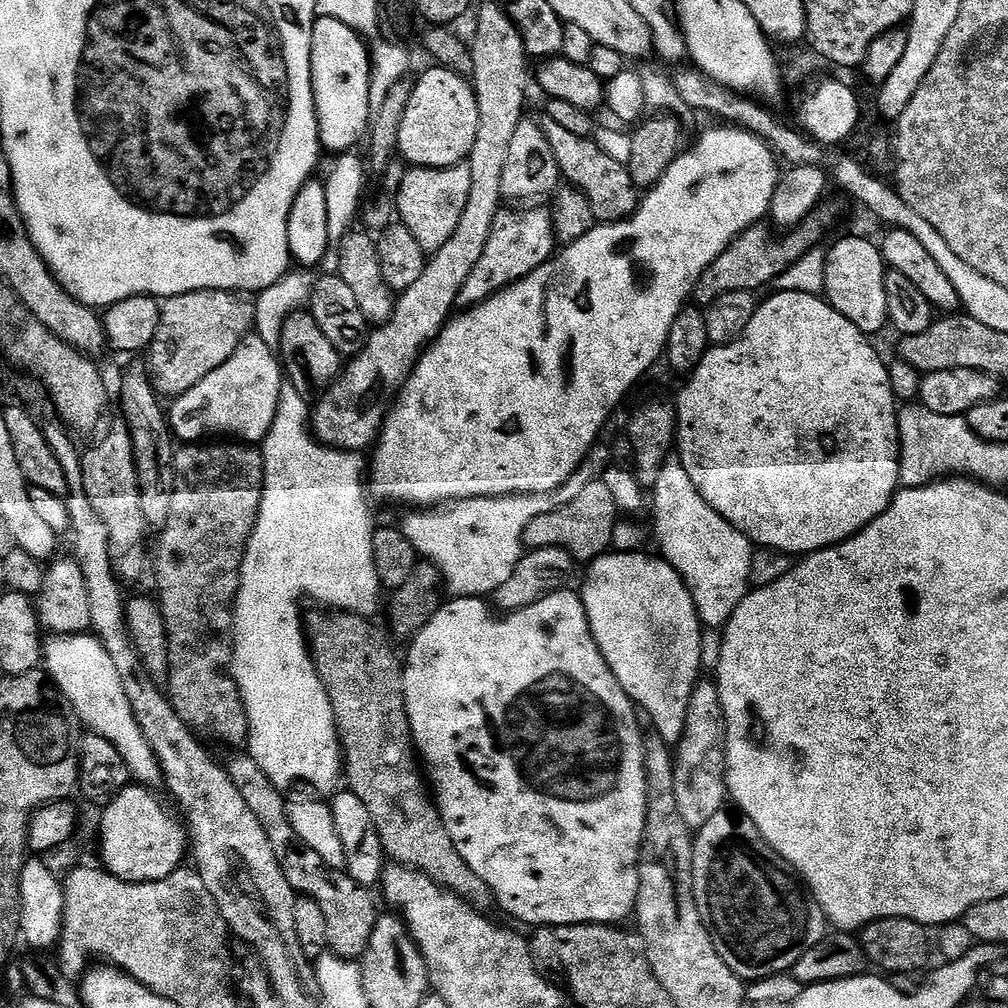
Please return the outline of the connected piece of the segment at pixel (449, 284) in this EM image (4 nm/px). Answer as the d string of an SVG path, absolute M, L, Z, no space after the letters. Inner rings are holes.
M496 4L481 6L480 13L476 16L476 33L473 34L472 40L470 39L470 47L474 62L474 74L470 77L470 83L476 92L478 102L478 135L474 138L474 150L470 150L466 161L470 170L470 199L466 202L466 210L462 210L462 222L458 222L458 230L450 236L450 242L446 242L446 246L442 246L427 257L422 278L418 278L418 282L414 282L410 290L399 293L396 309L391 318L369 335L364 349L343 365L340 375L332 383L331 388L315 401L310 412L310 427L321 444L343 448L346 452L363 453L364 448L371 449L379 441L380 429L383 428L386 419L386 410L391 409L400 389L412 377L412 367L420 361L420 355L439 336L444 325L453 315L457 307L458 294L462 286L466 286L466 278L470 278L470 270L474 270L478 258L482 258L482 250L486 250L486 242L490 238L494 218L502 210L500 200L505 199L502 190L502 174L506 174L506 162L510 158L510 145L514 133L526 116L524 103L528 100L530 57L522 42L522 34L516 23L512 21L509 9L499 8Z

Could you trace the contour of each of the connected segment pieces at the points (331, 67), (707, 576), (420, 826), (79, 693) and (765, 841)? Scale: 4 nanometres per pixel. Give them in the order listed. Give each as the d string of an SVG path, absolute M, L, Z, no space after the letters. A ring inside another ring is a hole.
M317 15L314 22L314 30L312 31L312 89L314 90L314 102L316 103L316 117L318 118L318 126L320 127L320 143L325 149L328 148L332 154L348 154L353 151L352 148L356 143L363 141L369 135L370 125L372 123L373 113L370 110L370 76L372 74L372 57L370 55L369 45L364 37L357 34L354 30L350 30L350 26L346 26L346 22L338 22L338 18L330 18L329 16Z
M670 458L666 466L662 466L662 474L658 474L658 482L650 492L650 504L653 504L652 516L656 519L656 544L659 555L670 567L684 579L684 585L690 590L696 613L700 615L701 625L719 629L727 624L734 610L740 605L750 591L750 562L754 545L748 537L726 518L722 518L713 510L706 498L698 494L698 486L694 486L690 474L686 474L686 466L682 466L679 458Z
M343 610L328 615L332 616L307 617L306 636L334 710L347 787L366 802L366 810L378 826L385 857L426 873L435 884L467 900L473 908L488 910L494 904L492 892L458 854L418 763L408 725L401 657L396 657L383 630L371 624L369 617Z
M56 634L51 639L44 644L42 657L47 675L64 693L78 714L81 725L89 733L111 741L123 754L129 773L139 783L145 786L155 785L156 775L160 776L162 772L160 759L140 729L138 718L130 706L130 698L126 696L126 686L122 686L122 678L118 675L118 666L114 666L114 661L110 654L106 654L103 644L92 634Z
M727 807L720 808L706 826L698 829L694 836L694 898L700 907L704 924L710 938L722 954L722 962L734 970L741 980L751 982L764 980L768 976L787 973L830 931L828 917L822 906L806 887L803 879L777 854L769 837L761 832L755 819L739 810L728 812Z

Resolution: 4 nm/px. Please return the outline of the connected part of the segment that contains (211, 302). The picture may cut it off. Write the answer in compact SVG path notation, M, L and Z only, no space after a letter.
M198 290L169 296L161 303L158 334L146 353L152 382L161 397L175 398L198 386L206 374L218 370L236 353L256 322L255 307L244 300L234 292Z

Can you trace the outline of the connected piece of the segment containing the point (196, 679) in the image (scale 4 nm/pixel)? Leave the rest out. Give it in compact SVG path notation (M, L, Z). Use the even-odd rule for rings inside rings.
M188 442L176 448L176 489L174 490L174 502L170 506L170 518L164 523L160 536L160 553L155 553L154 568L156 564L156 588L160 591L158 603L164 621L166 622L166 634L168 635L168 683L166 695L172 701L174 710L193 729L205 728L213 732L220 740L228 744L249 743L248 715L246 706L242 702L242 694L236 685L230 671L232 666L232 650L234 647L234 629L236 626L236 595L240 589L240 567L244 562L244 551L248 548L248 539L252 537L252 531L256 525L256 519L260 513L260 503L264 494L264 453L259 447L249 446L243 442Z

